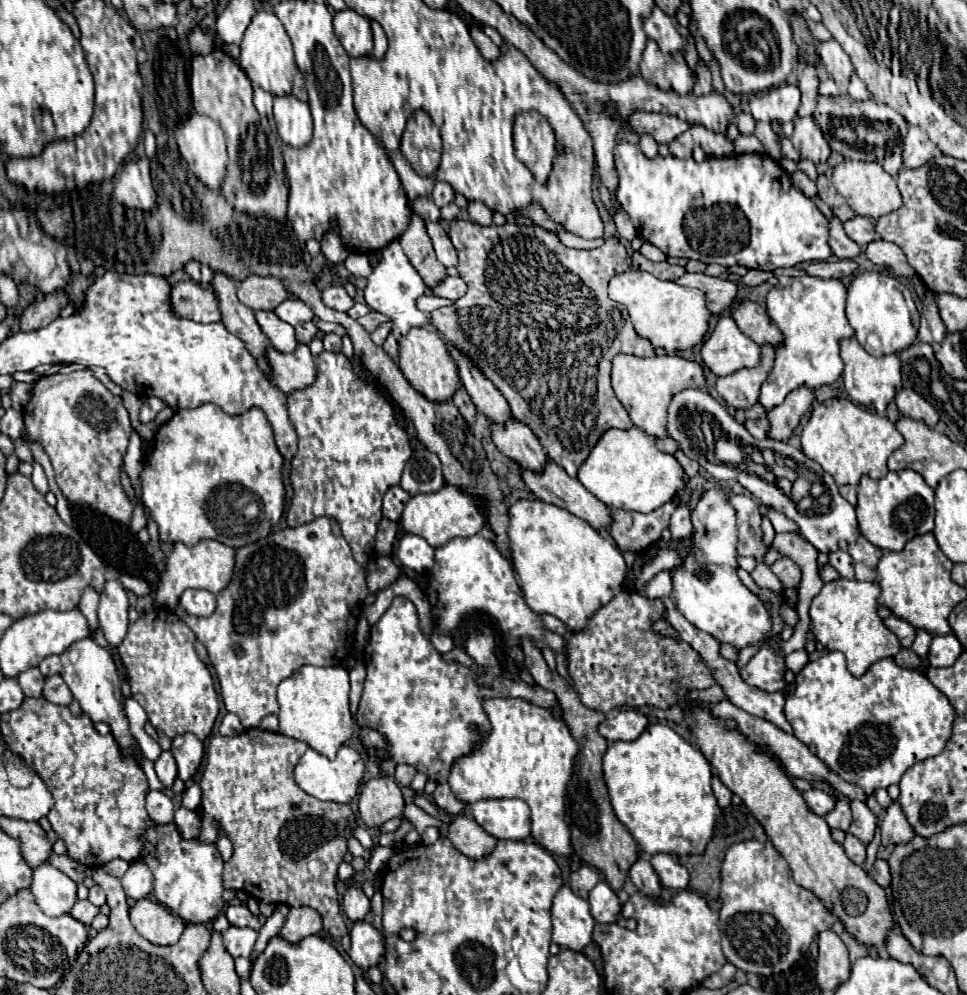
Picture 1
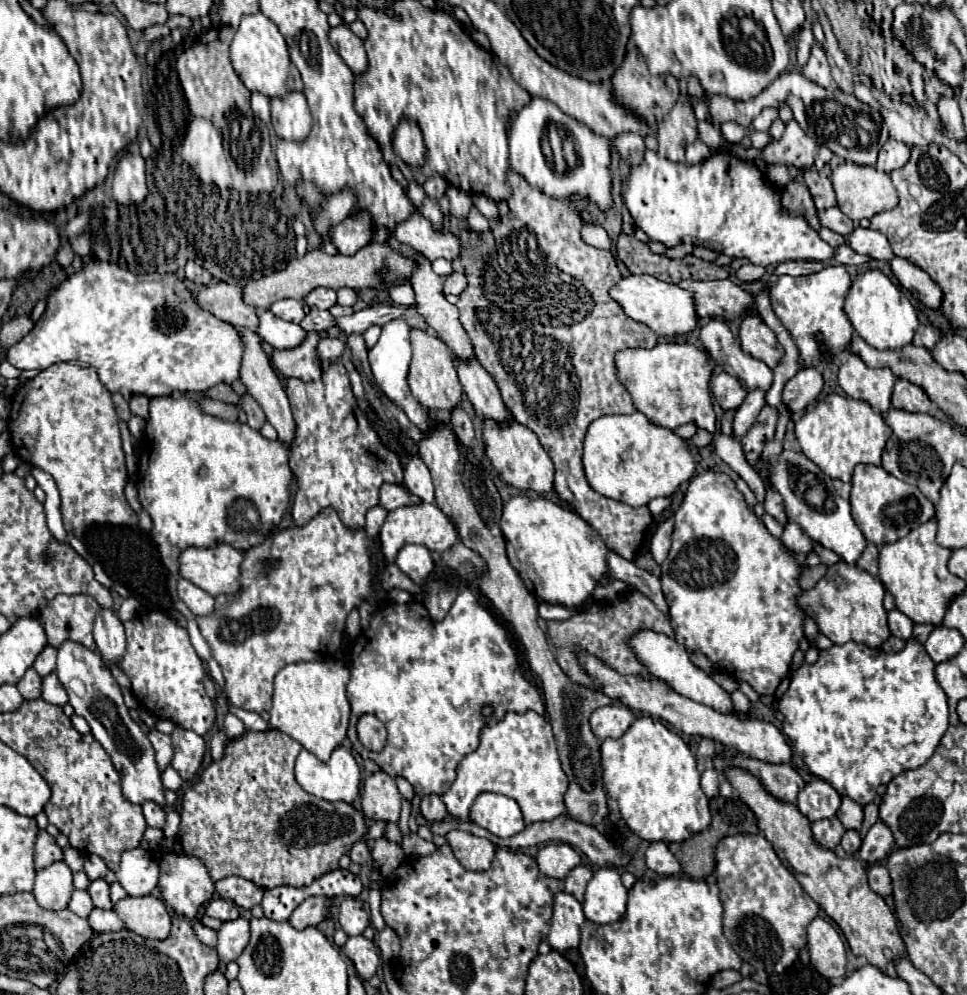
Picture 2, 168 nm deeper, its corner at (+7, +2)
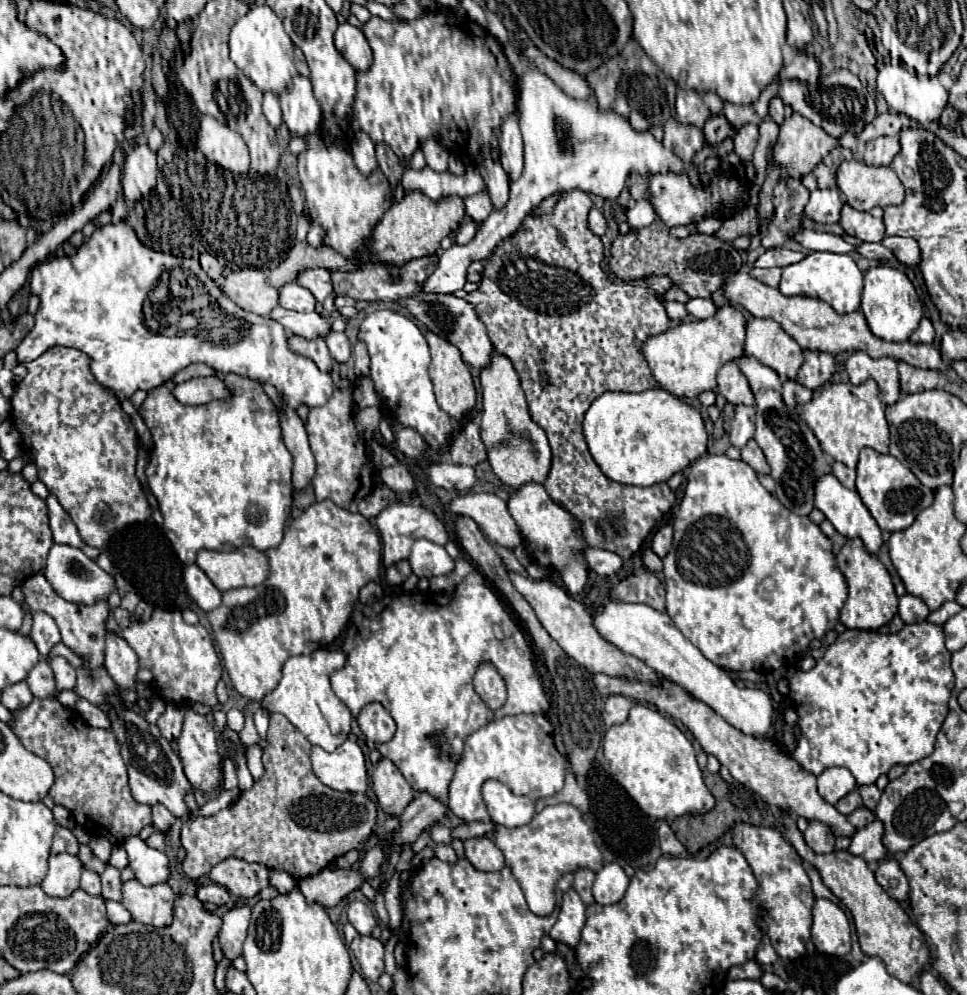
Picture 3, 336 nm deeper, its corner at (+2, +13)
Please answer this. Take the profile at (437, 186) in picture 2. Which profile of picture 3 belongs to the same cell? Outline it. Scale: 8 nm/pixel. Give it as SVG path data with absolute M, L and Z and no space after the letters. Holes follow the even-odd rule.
M426 140L426 144L422 144L426 162L432 170L436 172L446 172L448 170L448 150L442 148L442 144L438 144L438 140Z

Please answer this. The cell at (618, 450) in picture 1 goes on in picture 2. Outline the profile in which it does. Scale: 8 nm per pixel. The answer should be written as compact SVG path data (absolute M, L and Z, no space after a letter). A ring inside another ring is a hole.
M639 411L595 419L585 435L583 467L593 491L631 507L647 505L655 497L671 497L683 481L695 475L695 461L687 443L671 429L649 423Z

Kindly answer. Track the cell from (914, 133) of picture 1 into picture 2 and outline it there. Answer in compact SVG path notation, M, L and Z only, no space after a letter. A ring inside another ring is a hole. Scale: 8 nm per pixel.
M889 139L879 151L879 159L877 159L875 167L885 173L891 173L893 169L901 169L909 161L909 155L911 155L909 145L895 141L895 139Z

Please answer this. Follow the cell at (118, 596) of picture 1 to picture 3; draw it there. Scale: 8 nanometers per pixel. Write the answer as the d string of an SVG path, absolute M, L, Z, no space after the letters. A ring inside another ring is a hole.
M108 634L106 636L106 662L104 668L108 676L118 684L118 690L136 690L136 674L138 674L138 656L126 644L126 640Z

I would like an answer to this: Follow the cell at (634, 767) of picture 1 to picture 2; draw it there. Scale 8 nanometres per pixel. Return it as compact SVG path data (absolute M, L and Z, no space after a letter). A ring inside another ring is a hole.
M639 717L621 739L605 739L601 765L609 797L617 801L621 817L643 841L687 841L709 827L709 799L699 785L695 757L685 741L659 719Z

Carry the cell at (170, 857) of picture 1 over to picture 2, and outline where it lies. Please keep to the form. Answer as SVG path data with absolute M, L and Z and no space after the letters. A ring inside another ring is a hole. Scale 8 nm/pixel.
M175 853L175 855L163 855L161 861L161 875L159 875L159 891L163 895L165 905L169 905L177 915L185 917L185 919L195 919L197 913L209 903L209 899L213 899L215 891L215 883L205 867L203 859L197 859L195 855L187 855L187 853Z

